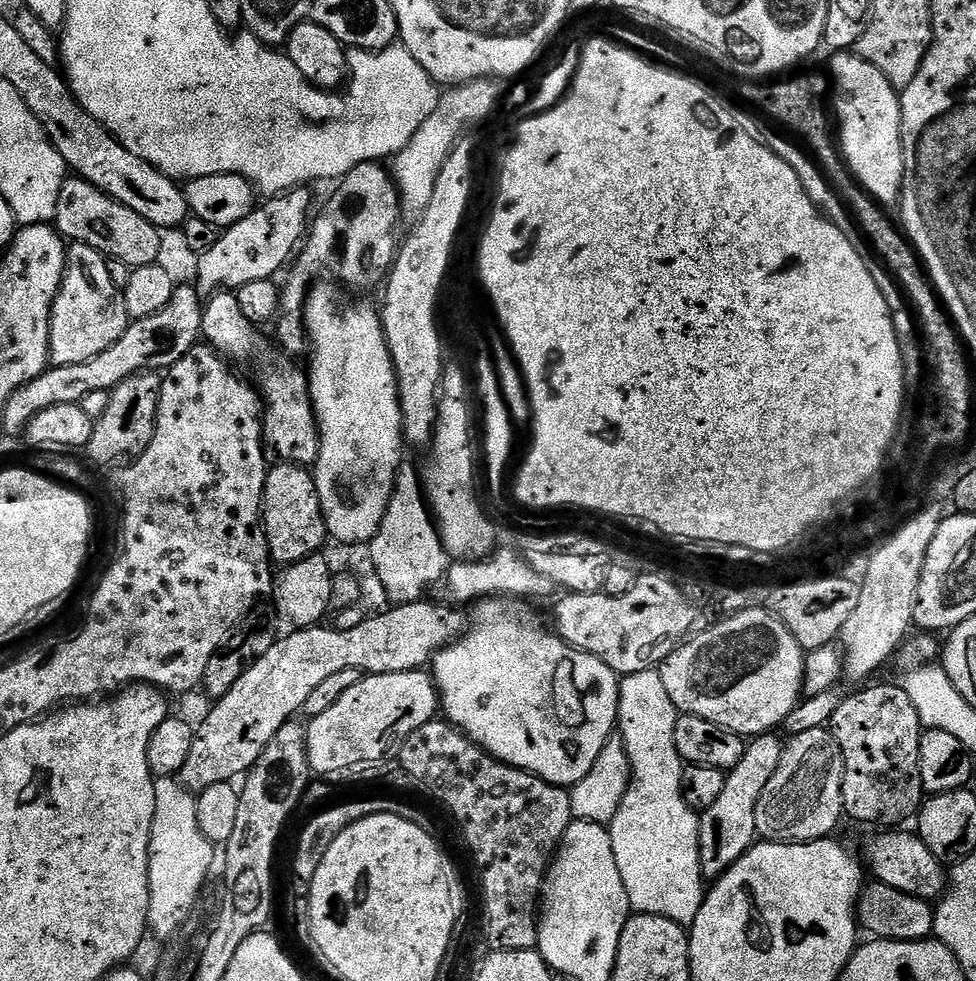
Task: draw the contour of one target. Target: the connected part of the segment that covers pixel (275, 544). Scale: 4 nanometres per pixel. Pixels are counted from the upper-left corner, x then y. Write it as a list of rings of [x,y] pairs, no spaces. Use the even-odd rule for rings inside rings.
[[[277,463],[267,469],[264,477],[262,523],[268,540],[269,553],[277,565],[297,564],[308,556],[317,555],[328,536],[328,528],[320,514],[313,473],[298,464]],[[276,467],[276,468],[272,468]]]

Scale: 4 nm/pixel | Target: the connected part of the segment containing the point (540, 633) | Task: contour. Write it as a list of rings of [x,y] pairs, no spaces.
[[[484,598],[472,609],[471,627],[461,635],[459,640],[453,640],[448,647],[436,653],[430,664],[430,675],[436,682],[436,690],[440,697],[440,708],[449,724],[456,725],[464,735],[475,740],[480,747],[487,750],[496,760],[509,764],[511,768],[521,768],[531,776],[542,778],[548,784],[557,786],[575,786],[580,780],[590,774],[592,767],[599,760],[603,747],[614,735],[617,727],[618,706],[620,705],[620,680],[618,674],[606,662],[594,658],[594,654],[580,652],[577,648],[571,648],[565,640],[561,640],[555,631],[546,629],[540,625],[540,620],[527,608],[527,603],[516,598]]]

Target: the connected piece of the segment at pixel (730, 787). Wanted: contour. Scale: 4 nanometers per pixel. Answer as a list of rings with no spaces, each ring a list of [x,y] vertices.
[[[765,734],[755,737],[745,747],[744,757],[733,767],[727,769],[726,786],[722,786],[722,794],[700,818],[700,867],[708,878],[719,878],[728,868],[748,853],[757,843],[756,807],[762,790],[766,790],[766,782],[774,778],[774,770],[778,770],[778,762],[784,753],[785,741],[776,734]]]

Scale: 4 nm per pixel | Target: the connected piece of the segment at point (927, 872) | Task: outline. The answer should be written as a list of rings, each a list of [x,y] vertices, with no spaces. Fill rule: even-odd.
[[[884,830],[876,836],[862,851],[866,868],[872,872],[877,881],[886,886],[894,886],[894,890],[902,890],[902,894],[910,894],[914,898],[922,898],[929,902],[939,901],[944,895],[950,879],[949,869],[945,861],[938,859],[922,842],[919,835],[904,830]]]

